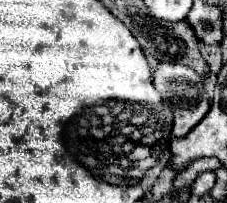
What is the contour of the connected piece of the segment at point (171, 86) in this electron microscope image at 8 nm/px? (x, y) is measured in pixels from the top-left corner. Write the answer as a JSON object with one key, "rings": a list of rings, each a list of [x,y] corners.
{"rings":[[[157,64],[153,70],[153,86],[161,94],[163,104],[173,112],[173,136],[185,136],[193,126],[201,122],[201,118],[209,112],[209,96],[205,92],[205,78],[199,76],[193,68],[185,64]]]}

